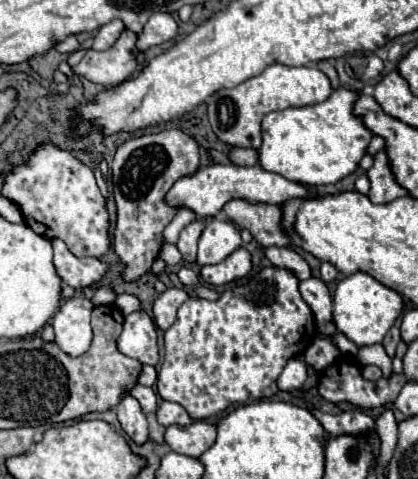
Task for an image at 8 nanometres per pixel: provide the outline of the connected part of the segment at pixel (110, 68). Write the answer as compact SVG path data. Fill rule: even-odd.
M124 30L116 44L104 52L88 50L84 58L72 68L74 74L92 80L96 84L118 86L120 82L126 82L132 78L136 70L136 40L138 36L130 30Z

